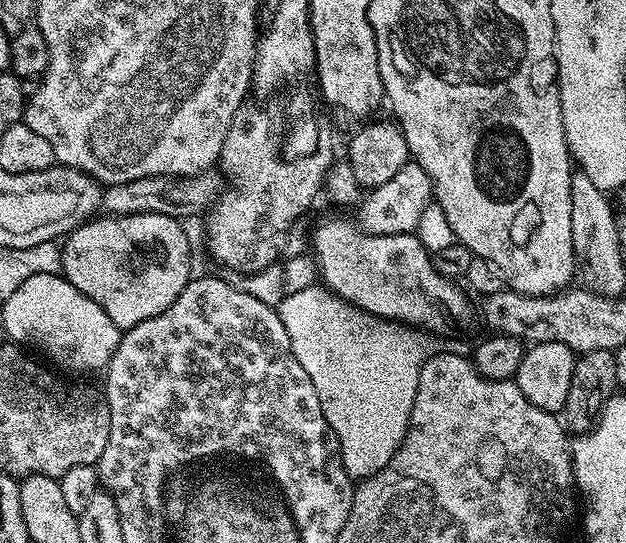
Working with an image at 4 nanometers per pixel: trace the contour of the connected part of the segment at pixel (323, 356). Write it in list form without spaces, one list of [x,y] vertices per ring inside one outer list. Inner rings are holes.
[[[275,264],[237,279],[236,284],[248,296],[256,296],[256,300],[264,300],[264,304],[276,307],[280,320],[288,332],[288,340],[292,344],[292,352],[296,360],[300,360],[300,368],[308,372],[308,380],[312,380],[312,388],[316,388],[316,396],[320,400],[320,408],[324,412],[324,420],[332,432],[338,437],[338,447],[342,450],[344,468],[348,476],[355,480],[370,478],[400,448],[410,430],[410,417],[416,400],[418,377],[422,365],[435,353],[436,347],[431,337],[416,330],[411,330],[379,318],[373,314],[359,310],[351,302],[333,294],[321,284],[304,288],[304,292],[292,292],[283,295],[282,268]]]

